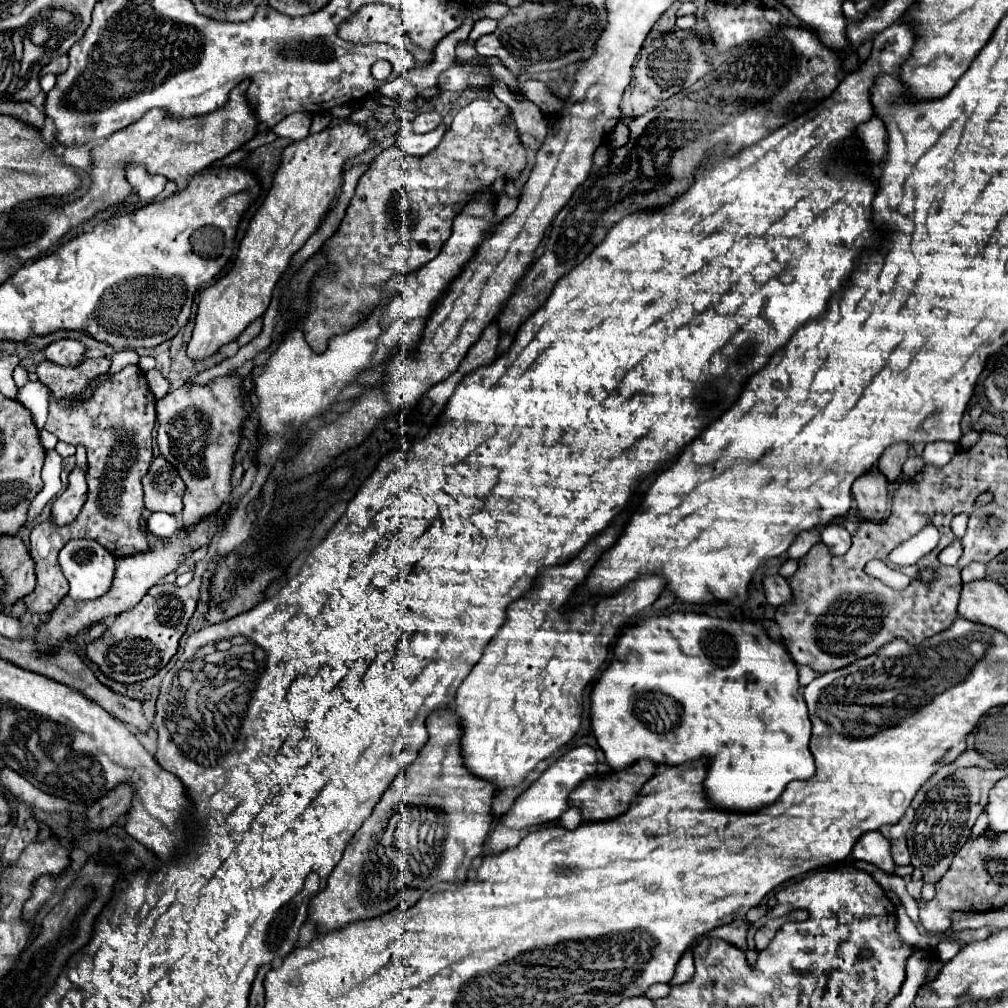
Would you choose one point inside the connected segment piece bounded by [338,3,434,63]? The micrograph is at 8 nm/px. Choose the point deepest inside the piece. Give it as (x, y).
(373, 23)

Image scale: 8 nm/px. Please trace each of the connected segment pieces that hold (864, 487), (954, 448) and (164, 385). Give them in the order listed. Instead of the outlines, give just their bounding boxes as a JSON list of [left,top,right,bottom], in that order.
[[852,465,888,521],[922,441,958,467],[144,369,168,399]]

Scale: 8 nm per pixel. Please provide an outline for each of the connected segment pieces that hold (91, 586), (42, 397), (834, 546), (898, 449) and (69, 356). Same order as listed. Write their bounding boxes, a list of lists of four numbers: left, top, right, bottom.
[[60,539,114,601],[16,381,48,429],[822,523,850,555],[878,443,908,481],[44,339,86,367]]

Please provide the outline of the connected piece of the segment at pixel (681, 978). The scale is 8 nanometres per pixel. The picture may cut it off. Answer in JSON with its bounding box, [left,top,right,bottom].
[670,950,695,985]

